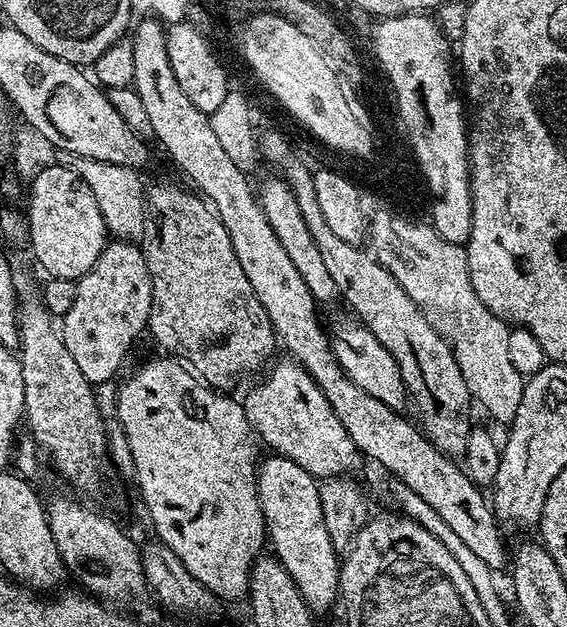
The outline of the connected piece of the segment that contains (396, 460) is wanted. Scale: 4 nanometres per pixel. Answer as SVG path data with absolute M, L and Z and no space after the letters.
M155 18L141 19L141 24L131 33L132 49L134 50L134 78L132 84L138 97L142 98L142 103L146 108L147 117L153 126L155 143L160 143L168 151L168 156L193 180L195 191L205 197L214 209L216 216L226 226L230 234L230 246L234 246L234 254L238 254L238 262L242 266L242 271L246 273L246 278L250 286L254 286L254 295L258 302L266 310L266 314L272 323L272 329L276 331L277 341L288 350L287 355L296 360L314 378L314 382L326 394L326 400L338 414L338 422L346 428L346 434L354 442L356 451L368 456L372 460L377 460L390 477L405 483L406 486L414 490L418 497L427 502L431 509L438 512L443 519L462 538L463 544L471 549L472 553L482 561L486 562L493 570L507 565L510 560L510 548L504 545L504 536L500 533L502 528L501 521L496 519L496 513L492 511L491 503L486 499L485 493L477 488L476 483L469 478L467 472L453 457L445 456L439 452L433 444L424 437L423 432L415 423L412 424L397 409L386 406L386 402L378 402L362 386L354 386L350 378L342 370L338 358L332 353L332 341L326 328L320 325L320 316L316 299L306 290L306 282L302 282L302 274L298 274L294 262L286 255L286 249L282 247L282 242L278 242L278 234L270 226L266 218L264 208L260 205L257 193L254 191L254 184L248 181L249 177L226 154L226 150L218 142L218 137L214 135L214 126L209 113L198 110L190 98L186 98L182 86L178 86L178 78L174 78L174 66L170 66L170 54L166 50L166 28L161 21Z

